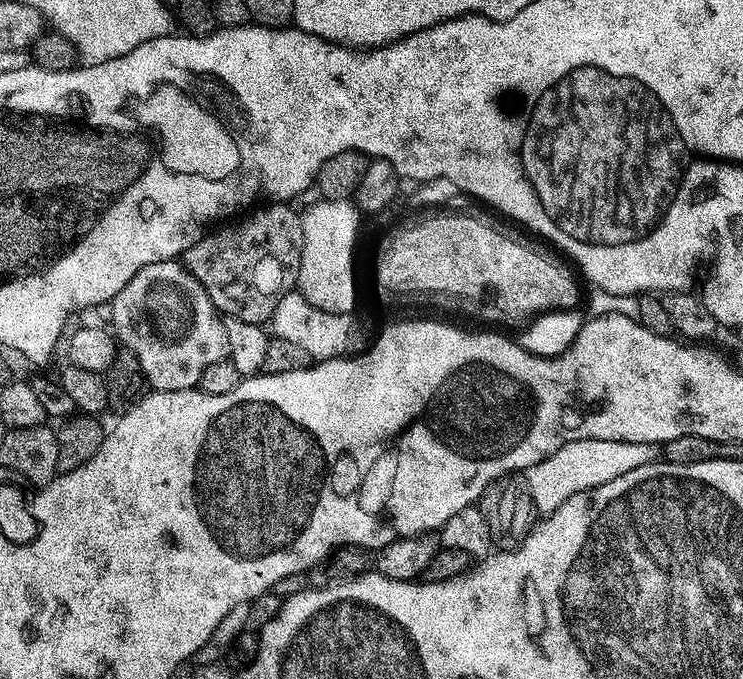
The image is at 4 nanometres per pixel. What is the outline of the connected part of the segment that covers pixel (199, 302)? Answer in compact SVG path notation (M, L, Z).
M173 260L142 266L110 302L112 305L111 331L115 339L136 355L145 381L157 392L187 392L195 389L202 378L202 370L210 362L225 359L228 343L224 337L221 317L212 307L200 286Z

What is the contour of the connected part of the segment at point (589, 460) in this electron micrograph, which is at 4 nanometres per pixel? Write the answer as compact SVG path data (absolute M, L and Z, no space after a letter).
M569 440L542 462L527 468L530 498L534 498L537 513L547 514L558 510L558 506L562 506L562 502L566 502L566 498L570 498L582 490L602 486L602 482L610 482L614 478L619 478L621 474L627 474L629 470L638 470L638 466L654 464L657 463L657 460L658 448L655 444Z

